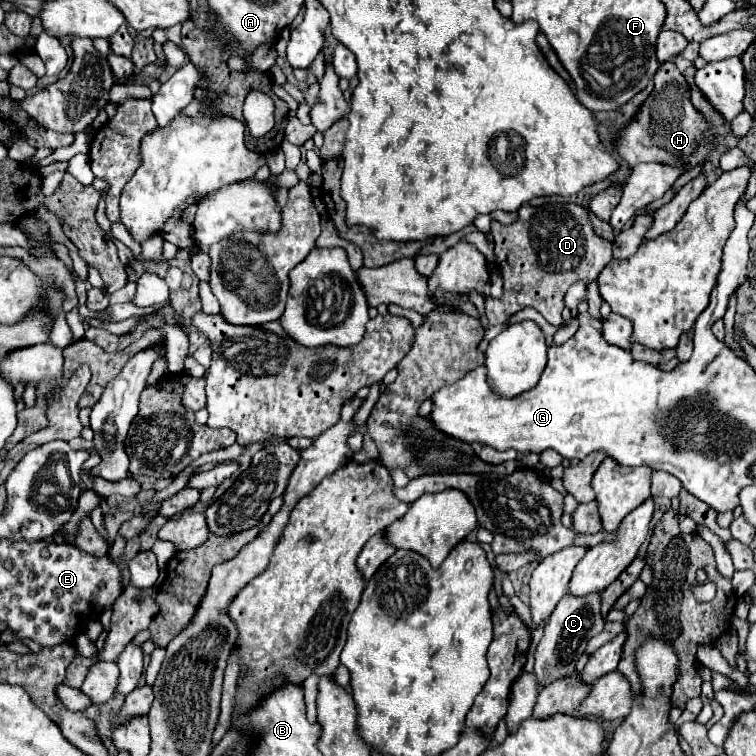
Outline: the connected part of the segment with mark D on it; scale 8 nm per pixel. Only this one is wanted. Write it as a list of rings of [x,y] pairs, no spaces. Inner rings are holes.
[[[525,204],[517,222],[505,226],[493,220],[491,234],[495,236],[495,264],[503,278],[503,296],[485,302],[485,316],[491,324],[501,324],[517,310],[533,306],[549,324],[559,326],[565,308],[563,296],[569,286],[575,282],[589,286],[613,258],[613,244],[593,232],[587,210],[579,204]]]

